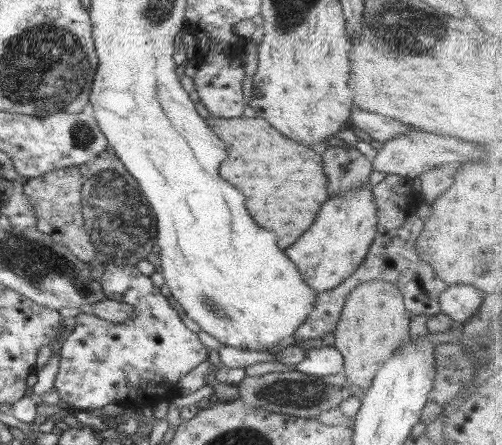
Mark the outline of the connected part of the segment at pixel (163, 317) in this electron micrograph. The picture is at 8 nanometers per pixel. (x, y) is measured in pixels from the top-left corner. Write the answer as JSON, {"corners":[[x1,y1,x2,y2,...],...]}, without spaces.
{"corners":[[108,264,100,282,105,298,133,306,133,315,125,323,107,322,88,310,75,316,76,327,61,347,60,368,53,384,60,398,71,405,73,411,94,413,109,404,121,405,126,410,154,409,160,403,176,398,179,379,208,360,207,348,198,334,187,328,160,288,155,287,150,276,141,274,135,265]]}

